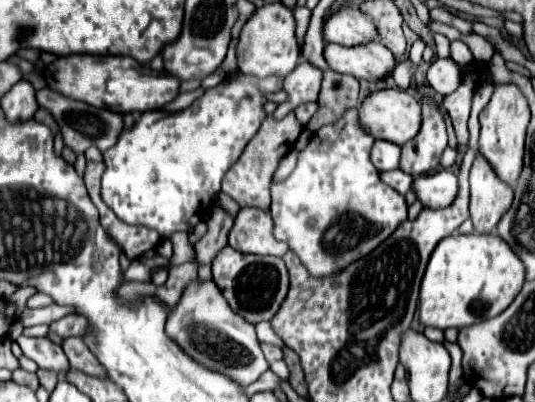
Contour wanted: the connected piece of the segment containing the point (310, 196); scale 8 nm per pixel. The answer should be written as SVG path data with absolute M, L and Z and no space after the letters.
M350 109L338 123L326 125L316 131L308 147L300 151L296 169L284 181L272 185L270 215L274 221L274 237L278 241L284 241L290 251L298 255L312 277L322 279L336 275L346 265L374 251L378 243L386 241L394 233L394 229L402 221L406 221L408 207L404 197L378 179L378 171L370 161L372 143L374 137L362 131L358 123L358 109Z

